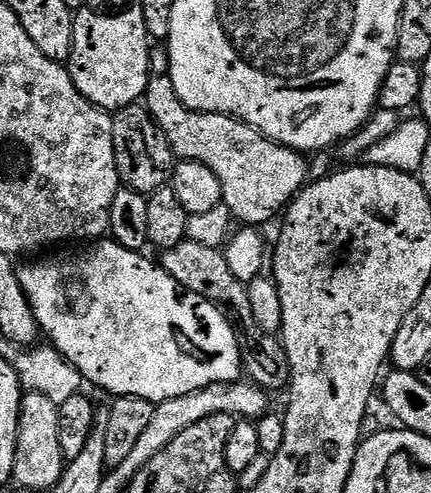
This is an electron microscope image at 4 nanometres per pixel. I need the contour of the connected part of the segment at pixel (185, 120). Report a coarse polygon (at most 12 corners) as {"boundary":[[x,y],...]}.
{"boundary":[[165,49],[150,51],[146,111],[175,159],[220,180],[250,228],[308,182],[299,151],[174,95]]}

